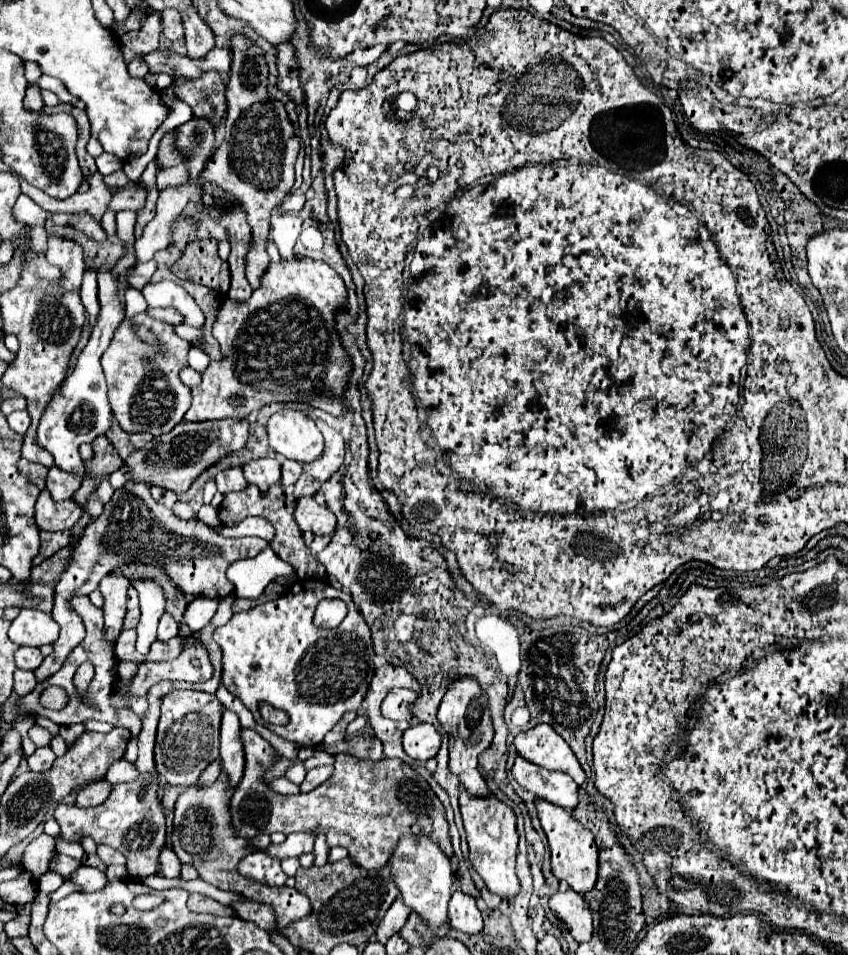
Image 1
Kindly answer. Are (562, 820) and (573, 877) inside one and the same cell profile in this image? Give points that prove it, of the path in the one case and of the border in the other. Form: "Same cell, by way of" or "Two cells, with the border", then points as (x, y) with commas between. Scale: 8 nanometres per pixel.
Same cell, by way of (574, 848)

